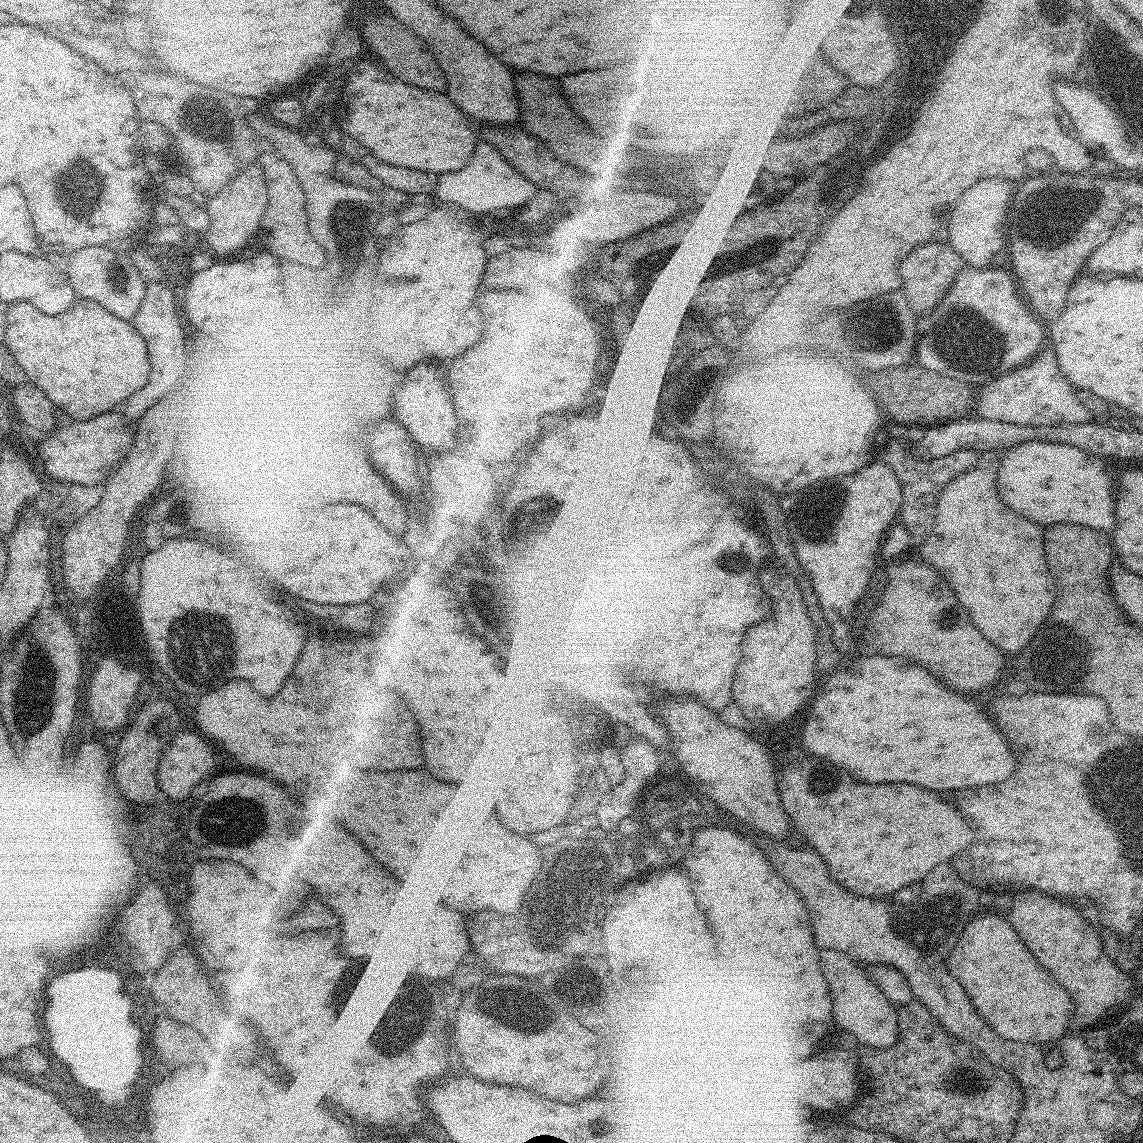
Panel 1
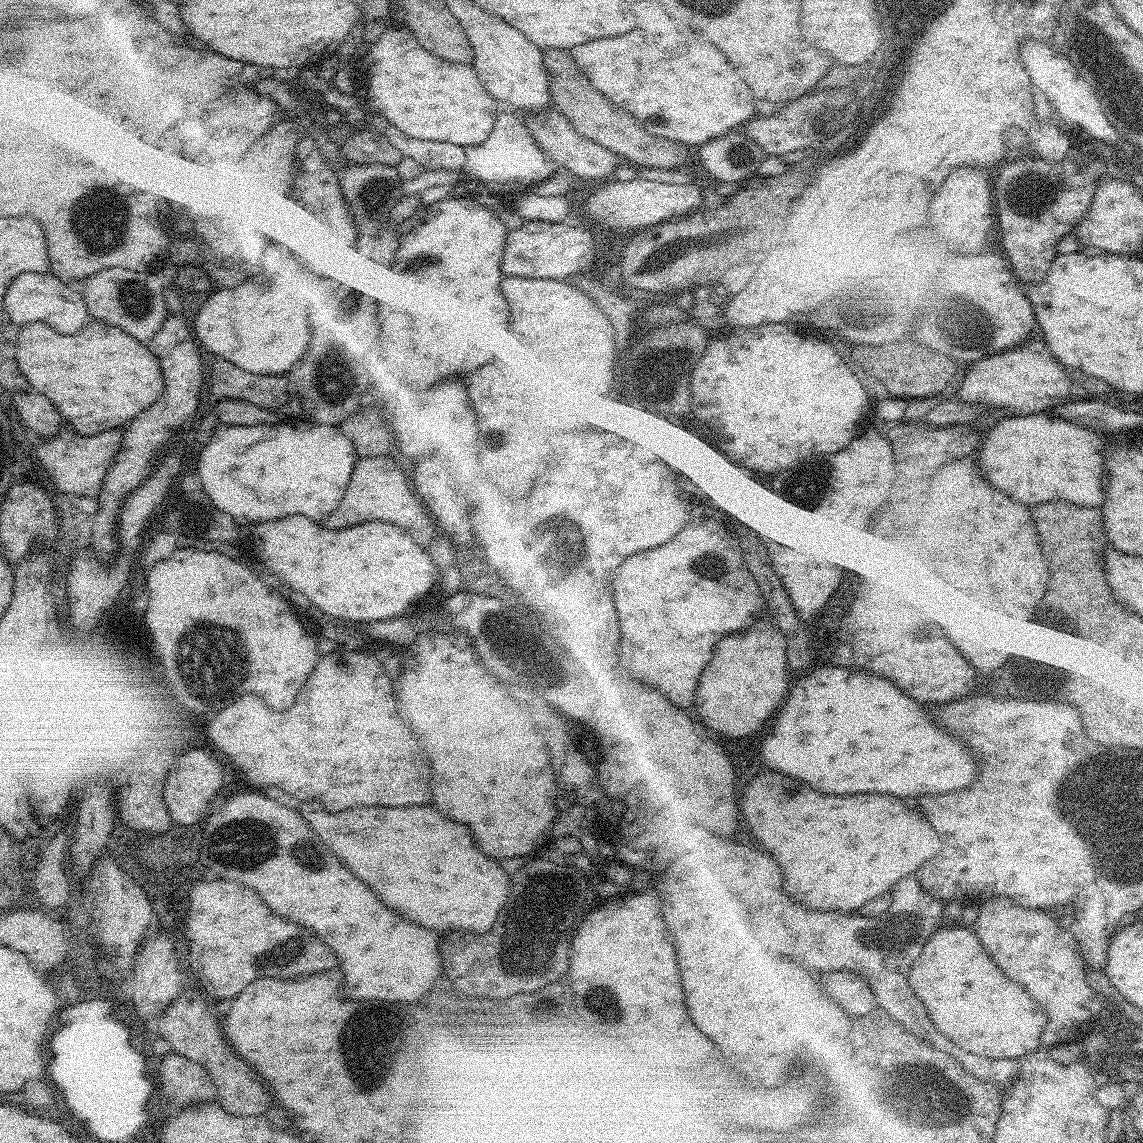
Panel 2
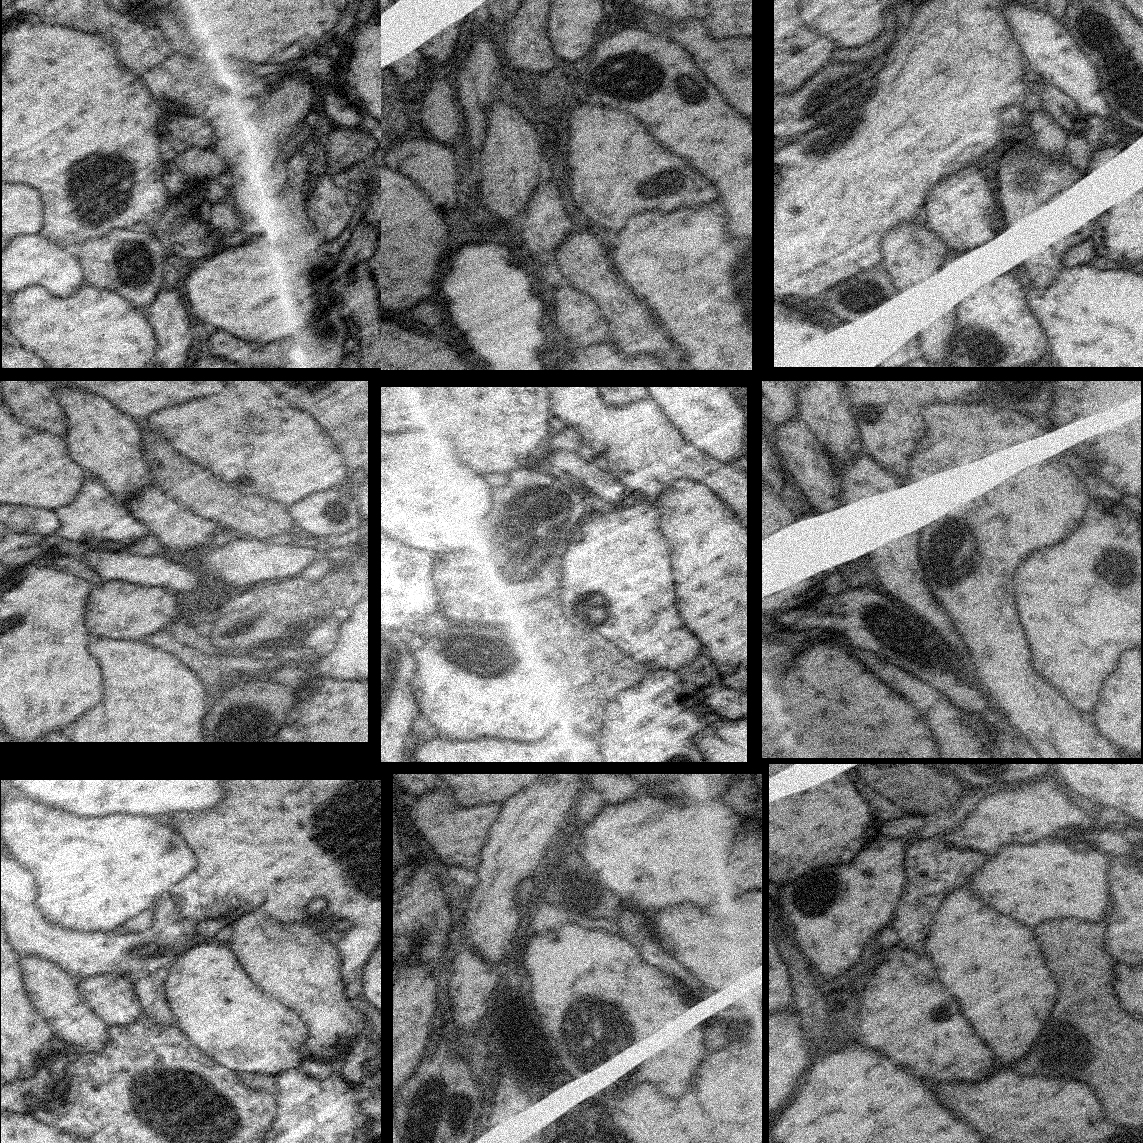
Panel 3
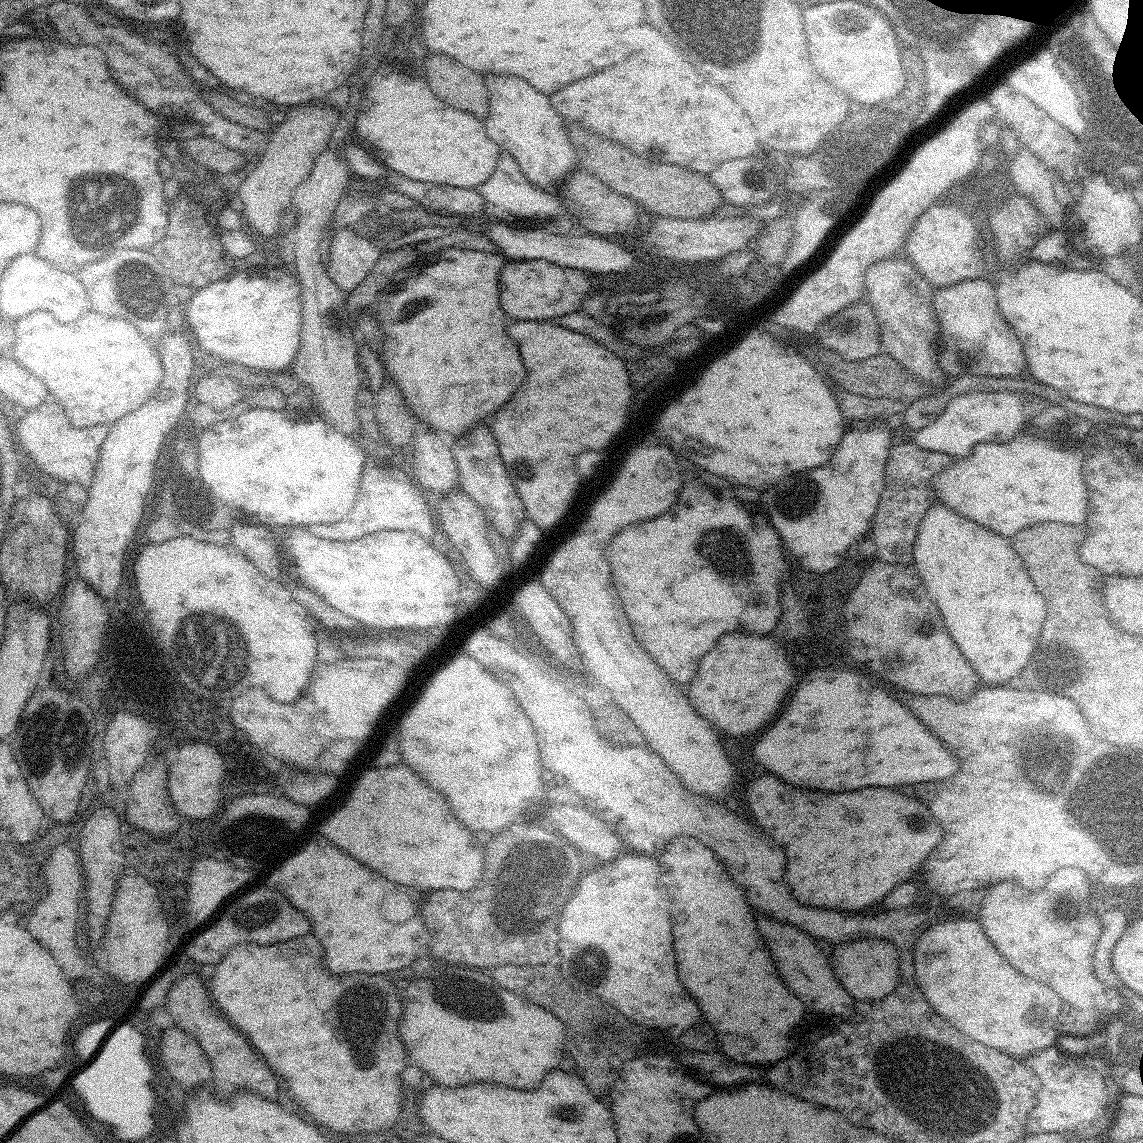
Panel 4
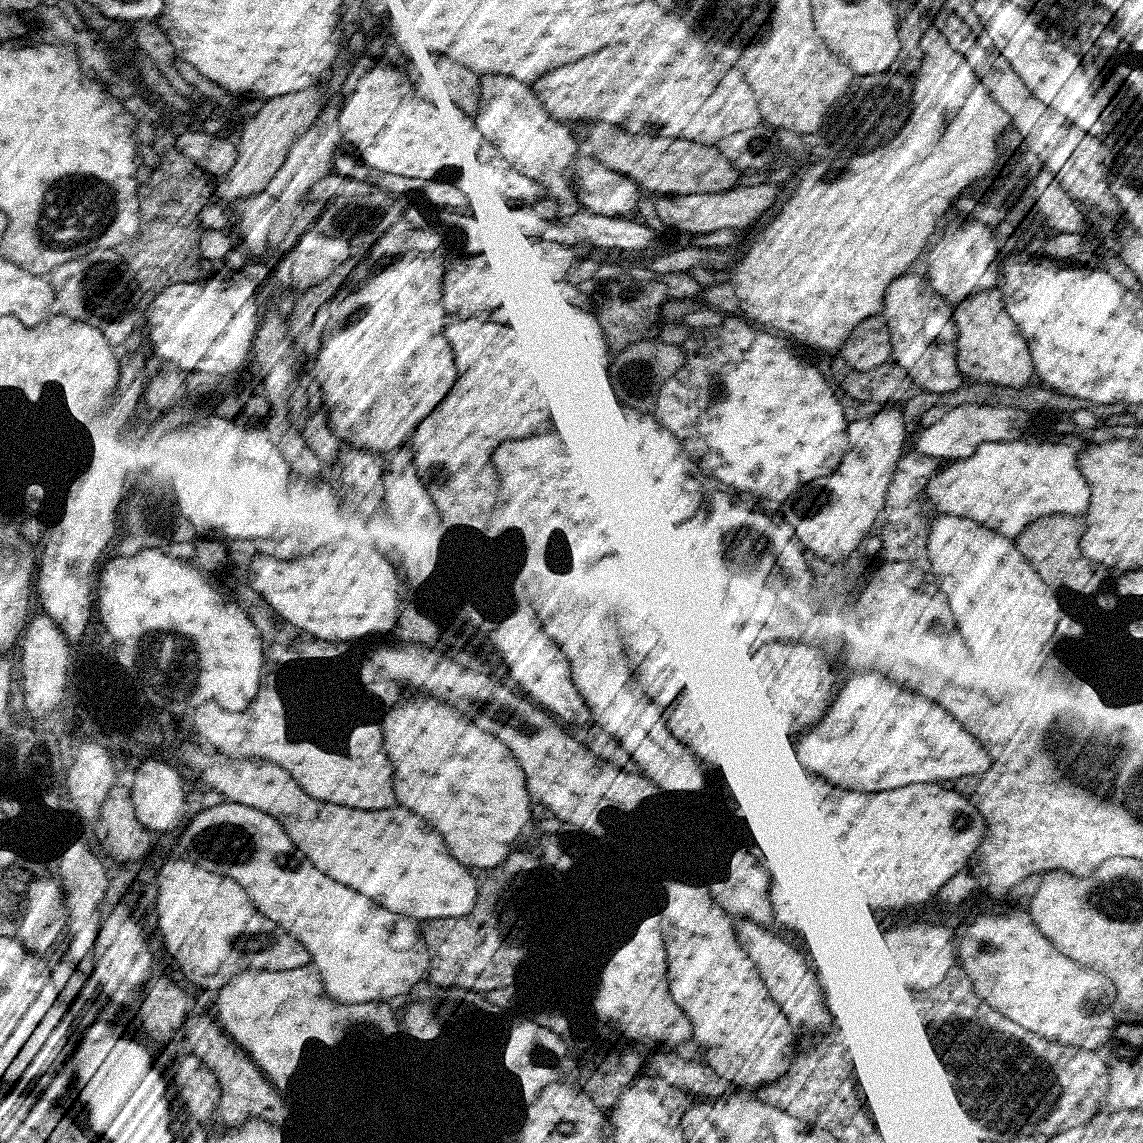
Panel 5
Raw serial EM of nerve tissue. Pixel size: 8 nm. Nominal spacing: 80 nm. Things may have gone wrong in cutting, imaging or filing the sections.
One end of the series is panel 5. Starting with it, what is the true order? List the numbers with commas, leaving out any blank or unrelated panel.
5, 4, 3, 2, 1

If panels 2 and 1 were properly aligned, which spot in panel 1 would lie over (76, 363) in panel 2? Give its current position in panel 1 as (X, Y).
(62, 348)

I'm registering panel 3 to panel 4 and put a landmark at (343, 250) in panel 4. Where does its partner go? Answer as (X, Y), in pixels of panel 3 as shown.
(326, 206)

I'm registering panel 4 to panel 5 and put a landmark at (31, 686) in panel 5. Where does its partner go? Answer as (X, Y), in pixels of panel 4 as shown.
(66, 666)

